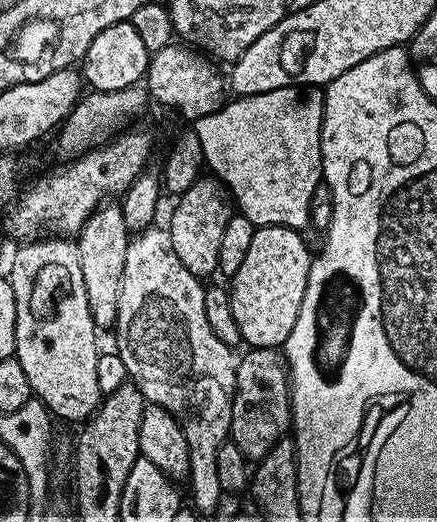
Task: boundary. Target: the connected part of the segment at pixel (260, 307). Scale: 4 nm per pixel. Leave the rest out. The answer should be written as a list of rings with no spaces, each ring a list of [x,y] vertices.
[[[293,227],[256,229],[253,242],[245,252],[245,262],[230,280],[233,318],[248,348],[282,348],[289,333],[293,333],[293,325],[297,325],[297,313],[301,313],[301,301],[305,301],[305,285],[313,258],[313,251],[299,235],[302,234]]]

